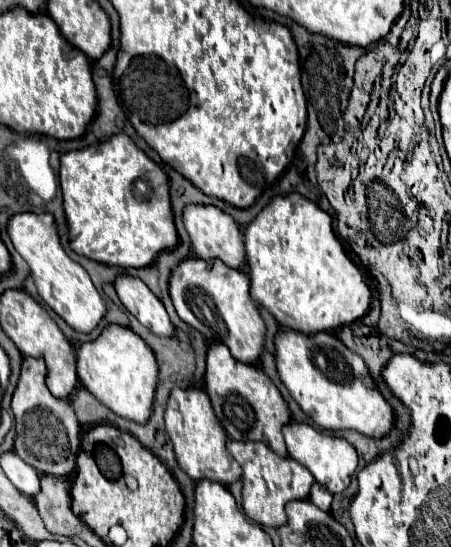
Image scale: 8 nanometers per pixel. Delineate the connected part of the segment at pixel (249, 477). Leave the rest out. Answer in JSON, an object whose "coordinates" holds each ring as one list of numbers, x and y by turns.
{"coordinates":[[227,441,227,449,243,469,243,511,249,519,265,527,281,527,287,523,285,503,293,499,307,499,313,485,313,475,307,467,291,457,279,457,265,443]]}

